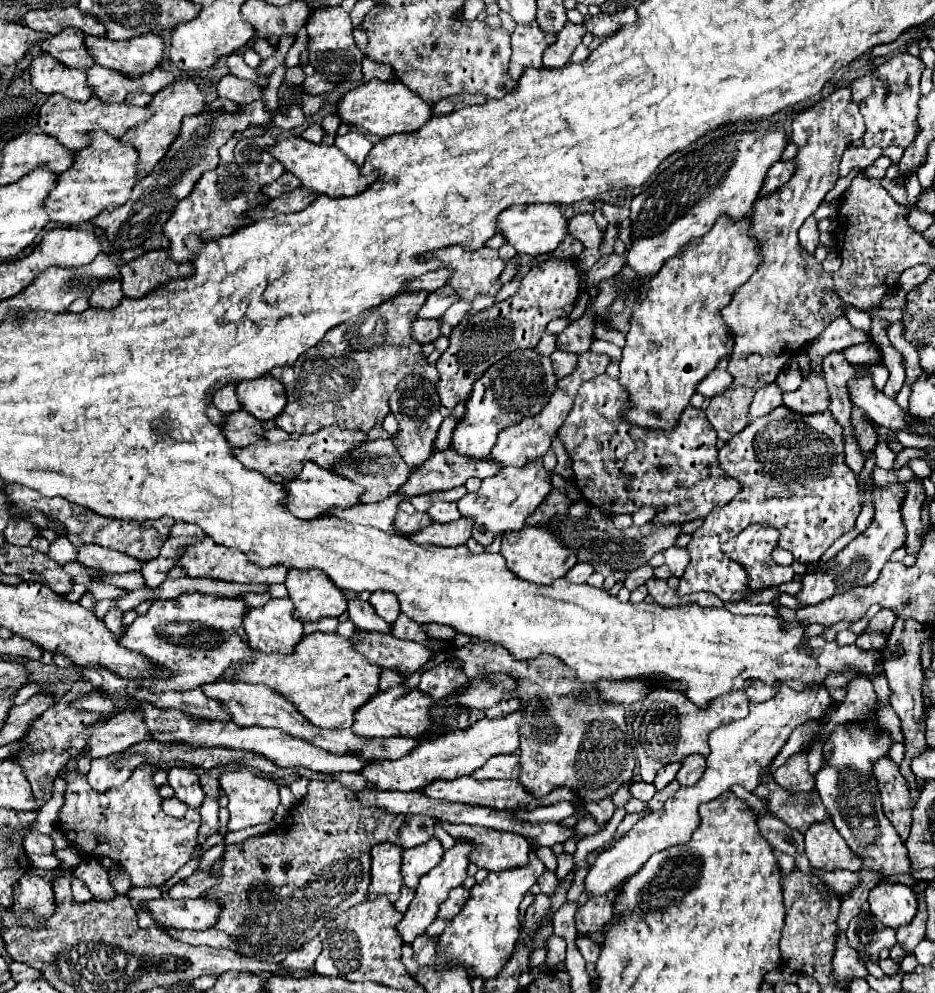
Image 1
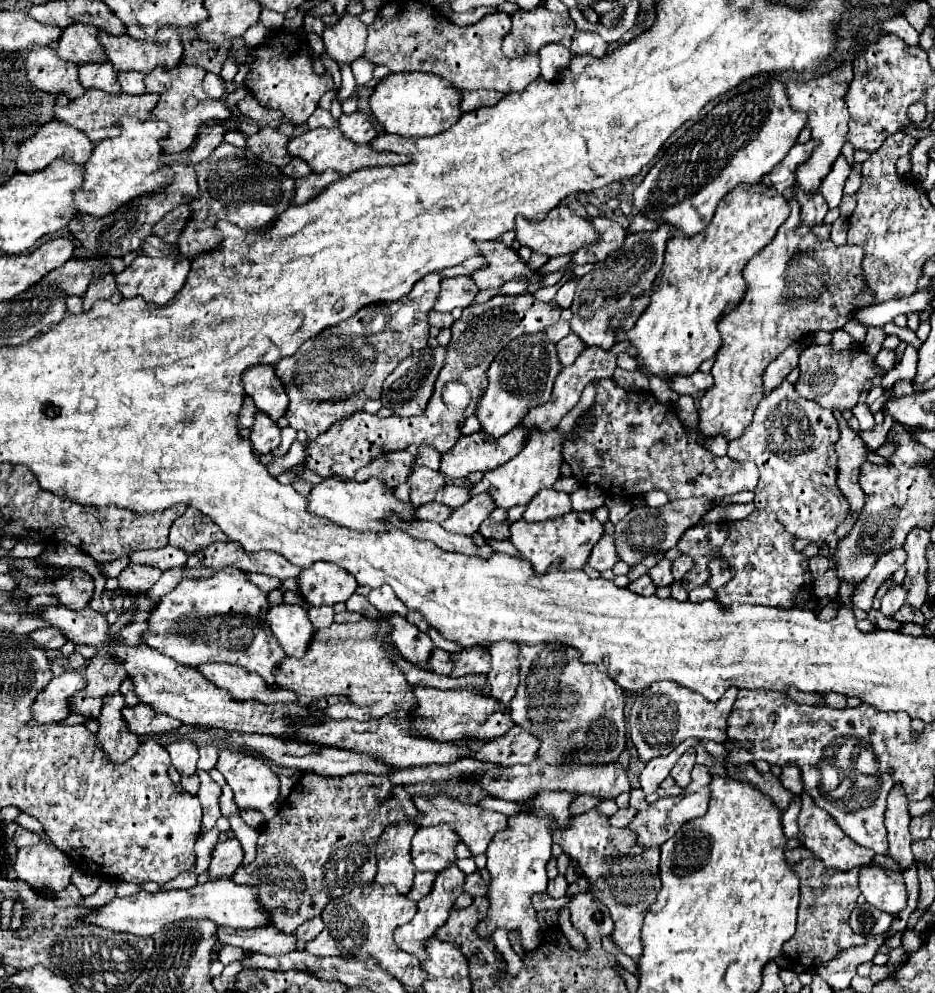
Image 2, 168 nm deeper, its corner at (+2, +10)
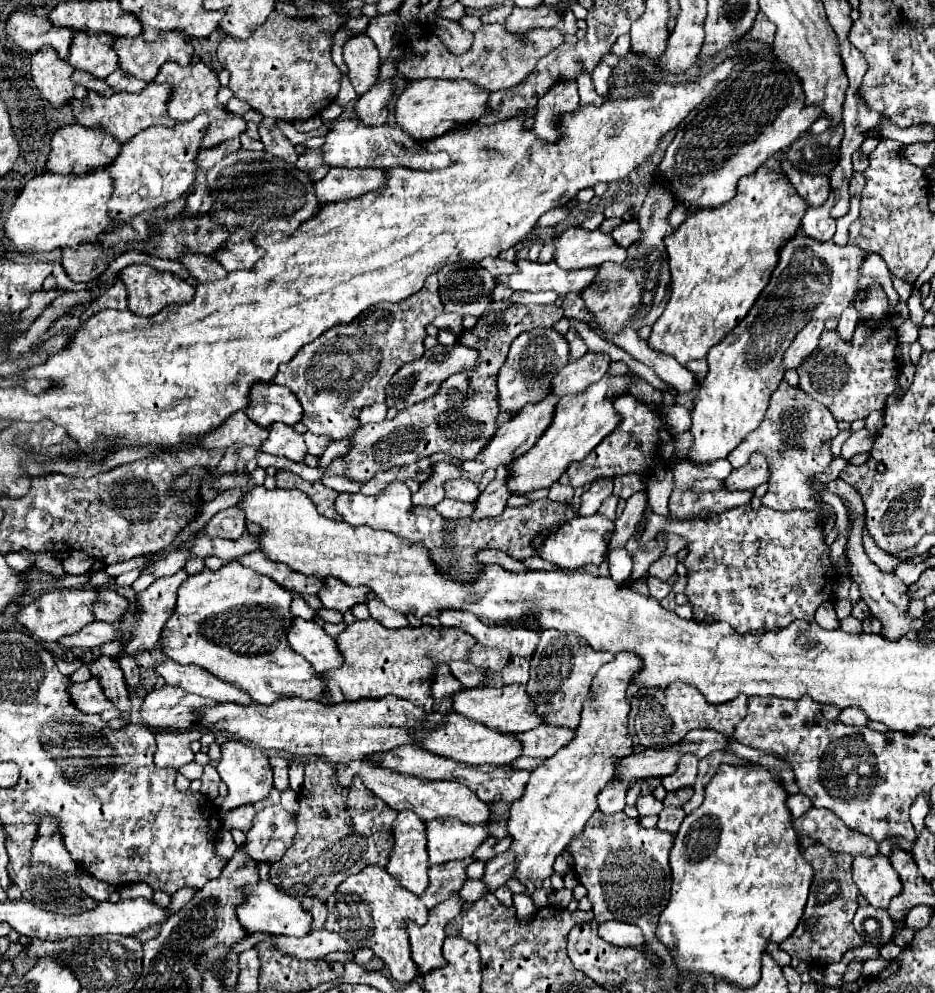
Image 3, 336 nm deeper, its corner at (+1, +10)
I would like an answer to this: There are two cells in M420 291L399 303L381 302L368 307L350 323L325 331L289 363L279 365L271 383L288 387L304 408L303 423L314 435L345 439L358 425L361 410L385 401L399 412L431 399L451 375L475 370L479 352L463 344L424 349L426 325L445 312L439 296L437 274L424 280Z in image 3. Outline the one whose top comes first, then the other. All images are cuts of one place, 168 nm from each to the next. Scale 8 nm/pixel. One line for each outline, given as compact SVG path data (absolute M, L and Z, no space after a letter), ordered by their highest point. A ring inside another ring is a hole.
M437 274L424 280L420 291L399 303L381 302L368 307L350 323L325 331L289 363L279 365L271 383L288 387L304 408L303 423L314 435L345 439L358 425L361 410L385 401L387 385L406 363L424 355L426 325L445 312L439 296Z
M463 344L452 346L436 345L433 349L425 350L424 355L416 361L406 363L392 376L387 385L385 397L386 406L395 407L399 412L415 403L431 399L440 390L440 387L451 375L475 370L479 362L479 352Z

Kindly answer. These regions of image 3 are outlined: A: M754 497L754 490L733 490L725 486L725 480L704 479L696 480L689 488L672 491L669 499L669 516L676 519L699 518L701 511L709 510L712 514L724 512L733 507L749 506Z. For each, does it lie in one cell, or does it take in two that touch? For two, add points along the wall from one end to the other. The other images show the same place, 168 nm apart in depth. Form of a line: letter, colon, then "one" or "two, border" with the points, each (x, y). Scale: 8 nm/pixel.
A: one

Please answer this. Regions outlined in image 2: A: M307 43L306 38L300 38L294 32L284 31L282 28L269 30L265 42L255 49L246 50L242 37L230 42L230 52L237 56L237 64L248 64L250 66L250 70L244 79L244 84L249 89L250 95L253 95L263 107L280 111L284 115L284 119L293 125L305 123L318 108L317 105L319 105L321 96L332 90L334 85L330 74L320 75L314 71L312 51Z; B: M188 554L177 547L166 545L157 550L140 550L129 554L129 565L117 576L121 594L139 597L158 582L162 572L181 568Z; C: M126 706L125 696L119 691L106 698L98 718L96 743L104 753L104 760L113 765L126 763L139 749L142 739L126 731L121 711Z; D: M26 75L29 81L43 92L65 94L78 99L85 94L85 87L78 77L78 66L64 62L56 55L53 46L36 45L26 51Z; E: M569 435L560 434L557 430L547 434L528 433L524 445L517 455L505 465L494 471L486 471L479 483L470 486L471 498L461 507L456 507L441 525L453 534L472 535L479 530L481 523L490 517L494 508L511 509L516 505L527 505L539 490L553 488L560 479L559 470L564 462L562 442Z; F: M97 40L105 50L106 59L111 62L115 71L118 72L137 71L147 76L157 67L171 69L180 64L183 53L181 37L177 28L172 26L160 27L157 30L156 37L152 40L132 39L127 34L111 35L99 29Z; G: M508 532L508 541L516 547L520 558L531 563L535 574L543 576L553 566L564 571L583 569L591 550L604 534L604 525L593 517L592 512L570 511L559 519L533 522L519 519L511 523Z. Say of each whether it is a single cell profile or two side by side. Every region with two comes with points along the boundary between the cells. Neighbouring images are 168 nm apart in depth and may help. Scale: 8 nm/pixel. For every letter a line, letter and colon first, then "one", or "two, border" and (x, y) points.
A: one
B: two, border (129, 564), (152, 565), (162, 571)
C: one
D: one
E: two, border (471, 496), (477, 493), (485, 493), (495, 507)
F: one
G: one

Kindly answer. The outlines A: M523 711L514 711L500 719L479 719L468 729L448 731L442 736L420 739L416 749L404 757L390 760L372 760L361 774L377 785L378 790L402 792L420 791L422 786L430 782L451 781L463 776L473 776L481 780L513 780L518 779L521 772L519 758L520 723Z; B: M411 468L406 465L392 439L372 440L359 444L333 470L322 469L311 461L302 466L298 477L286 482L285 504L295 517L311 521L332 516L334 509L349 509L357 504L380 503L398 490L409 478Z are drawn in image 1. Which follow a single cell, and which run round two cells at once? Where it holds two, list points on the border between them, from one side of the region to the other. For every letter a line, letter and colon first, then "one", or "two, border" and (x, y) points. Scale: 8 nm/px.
A: two, border (517, 750), (490, 756), (472, 775)
B: two, border (331, 470), (361, 486), (363, 492), (359, 498), (360, 503)

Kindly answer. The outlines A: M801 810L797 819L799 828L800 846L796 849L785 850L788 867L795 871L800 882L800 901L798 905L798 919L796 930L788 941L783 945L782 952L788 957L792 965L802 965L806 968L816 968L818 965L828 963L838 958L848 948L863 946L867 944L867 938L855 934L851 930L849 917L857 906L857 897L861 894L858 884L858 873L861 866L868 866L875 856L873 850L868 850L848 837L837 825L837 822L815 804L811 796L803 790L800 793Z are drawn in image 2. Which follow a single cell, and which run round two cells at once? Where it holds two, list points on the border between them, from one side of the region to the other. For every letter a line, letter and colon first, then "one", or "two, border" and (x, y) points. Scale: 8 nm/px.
A: two, border (801, 845), (809, 850), (825, 866), (838, 870), (849, 870), (853, 867), (859, 868)

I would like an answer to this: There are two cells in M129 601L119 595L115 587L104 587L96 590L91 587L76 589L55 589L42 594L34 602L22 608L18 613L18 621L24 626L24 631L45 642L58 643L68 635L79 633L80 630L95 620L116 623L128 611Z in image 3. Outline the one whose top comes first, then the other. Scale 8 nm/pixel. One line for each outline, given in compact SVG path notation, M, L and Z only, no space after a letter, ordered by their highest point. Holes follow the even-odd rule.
M83 587L76 589L55 589L42 594L34 602L31 602L26 607L22 608L18 613L18 621L24 626L24 631L29 632L31 636L45 642L58 643L59 640L67 638L68 635L79 633L80 630L89 623L95 622L95 606L99 602L98 590L91 587Z
M104 587L98 590L99 602L95 606L95 620L116 623L124 617L128 611L129 601L126 597L119 595L115 587Z

